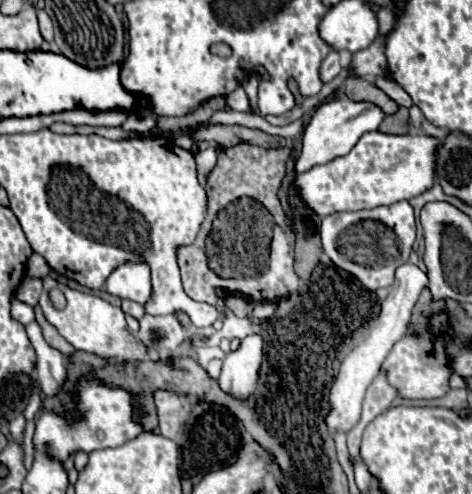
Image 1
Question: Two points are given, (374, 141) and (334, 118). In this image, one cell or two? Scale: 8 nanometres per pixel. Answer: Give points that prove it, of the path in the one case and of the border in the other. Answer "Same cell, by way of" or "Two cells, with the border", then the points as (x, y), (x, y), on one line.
Two cells, with the border (297, 175), (307, 172), (314, 166), (327, 164), (334, 160), (334, 158), (346, 156), (366, 132), (377, 131)

